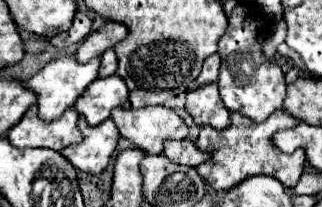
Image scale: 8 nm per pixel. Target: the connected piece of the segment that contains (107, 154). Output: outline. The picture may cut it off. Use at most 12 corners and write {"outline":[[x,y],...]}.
{"outline":[[80,117],[82,143],[62,149],[76,169],[100,175],[120,133],[112,119],[88,127]]}

